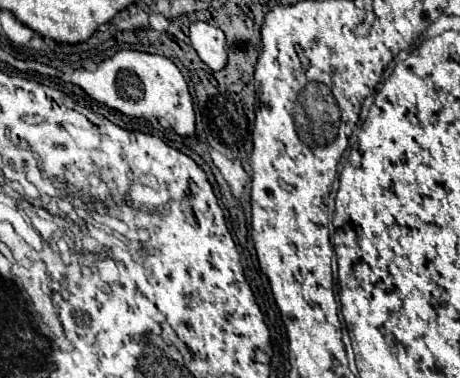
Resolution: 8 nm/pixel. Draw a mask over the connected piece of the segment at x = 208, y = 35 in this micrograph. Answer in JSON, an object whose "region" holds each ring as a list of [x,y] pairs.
{"region":[[[192,22],[190,42],[206,66],[212,70],[222,70],[226,66],[226,36],[220,28],[208,22]]]}

